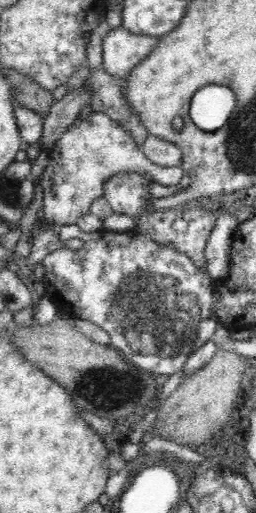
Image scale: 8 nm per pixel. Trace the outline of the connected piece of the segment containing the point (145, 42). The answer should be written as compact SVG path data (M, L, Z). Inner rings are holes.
M120 26L112 28L103 38L100 68L112 77L124 80L158 42L158 37L131 34Z

